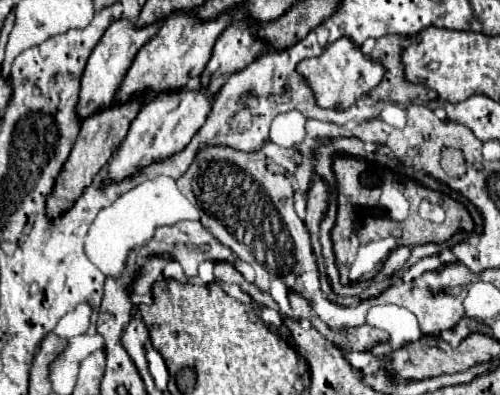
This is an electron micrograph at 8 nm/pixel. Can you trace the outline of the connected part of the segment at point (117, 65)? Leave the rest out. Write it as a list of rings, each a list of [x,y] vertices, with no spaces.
[[[117,20],[105,30],[99,44],[91,52],[87,66],[85,66],[85,72],[83,72],[83,78],[81,78],[79,102],[75,108],[79,122],[83,122],[85,118],[89,118],[89,116],[105,110],[107,106],[111,106],[115,92],[119,90],[119,84],[123,82],[123,76],[127,74],[135,54],[139,52],[139,48],[143,44],[147,44],[157,34],[157,30],[159,30],[159,24],[151,24],[147,28],[135,28],[133,24],[129,24],[129,20]]]

